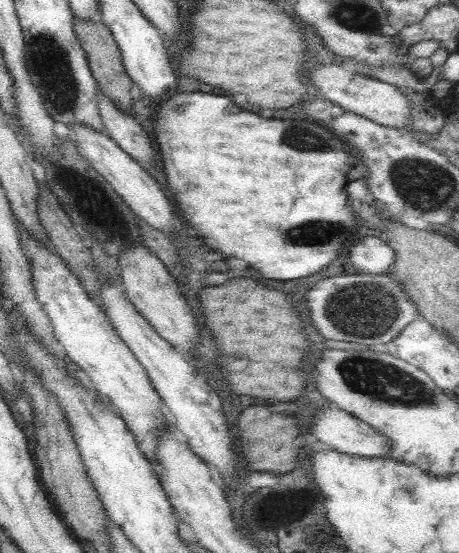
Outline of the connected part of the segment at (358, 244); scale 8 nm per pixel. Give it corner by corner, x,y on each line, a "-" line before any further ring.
358,235
347,248
350,264
366,275
386,275
396,256
381,237

